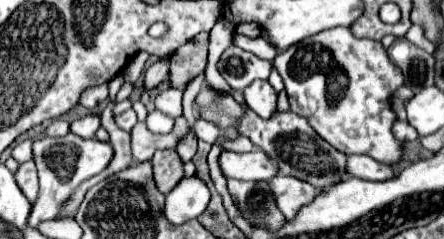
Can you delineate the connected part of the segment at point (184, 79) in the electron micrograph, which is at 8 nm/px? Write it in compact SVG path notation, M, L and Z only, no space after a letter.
M199 34L191 42L191 50L181 48L173 54L169 78L171 78L171 84L175 88L185 90L187 84L205 70L205 66L207 66L207 42L209 42L209 36Z

